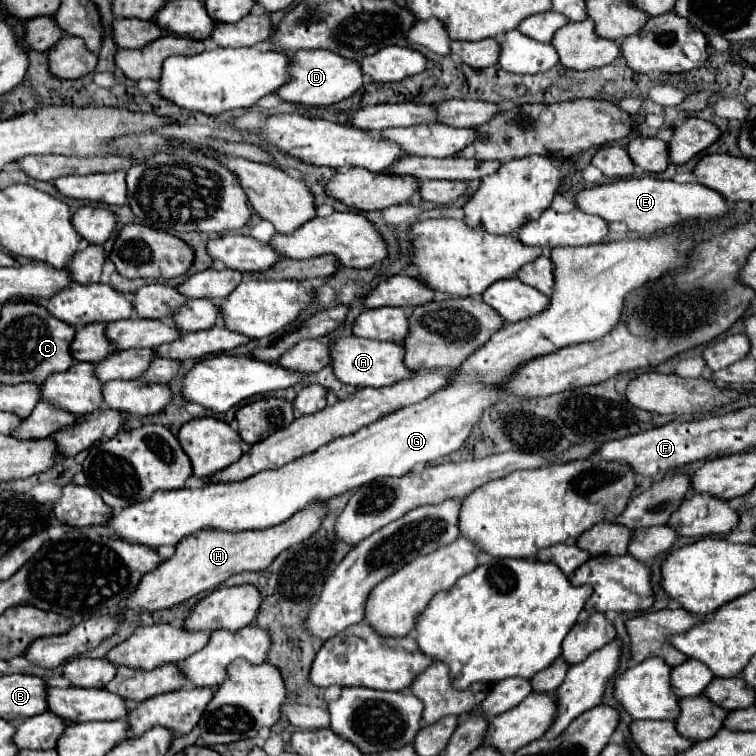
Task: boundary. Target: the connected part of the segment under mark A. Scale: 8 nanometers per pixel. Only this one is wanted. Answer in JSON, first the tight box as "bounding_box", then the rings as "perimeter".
{"bounding_box":[328,337,410,387],"perimeter":[[[340,337],[328,343],[328,353],[334,377],[352,387],[384,387],[410,375],[410,371],[402,363],[404,347],[398,343],[360,337]]]}

